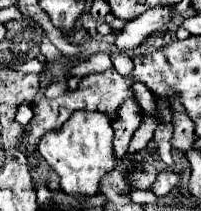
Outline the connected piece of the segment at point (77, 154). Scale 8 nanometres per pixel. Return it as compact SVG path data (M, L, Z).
M78 111L72 113L62 129L46 133L38 143L40 155L48 165L60 175L60 187L72 195L96 195L102 175L114 169L114 151L112 151L112 125L104 113Z

